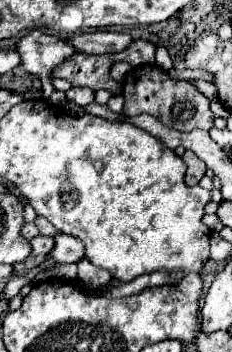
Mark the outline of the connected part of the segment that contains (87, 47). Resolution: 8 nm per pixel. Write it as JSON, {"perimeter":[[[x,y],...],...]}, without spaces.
{"perimeter":[[[96,31],[96,33],[76,33],[70,39],[80,53],[120,53],[128,49],[132,43],[132,37],[126,33],[114,33],[114,31]]]}

